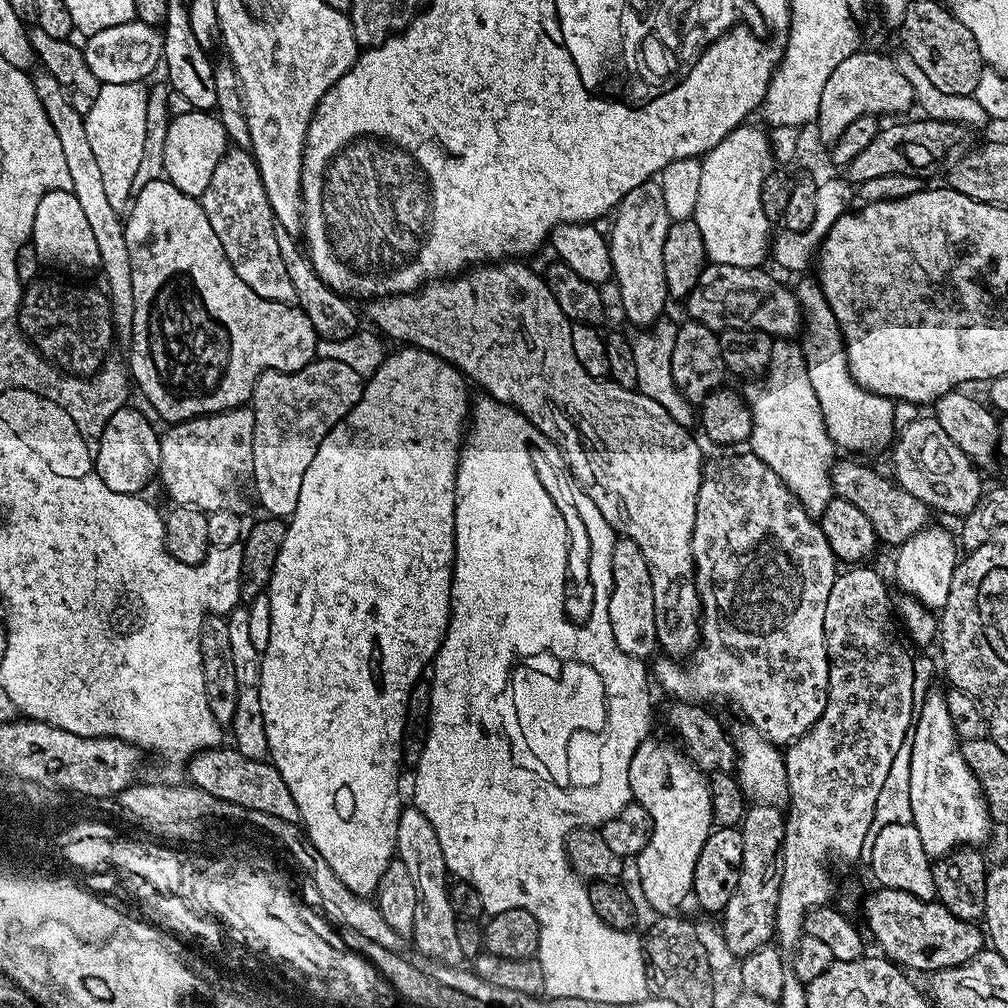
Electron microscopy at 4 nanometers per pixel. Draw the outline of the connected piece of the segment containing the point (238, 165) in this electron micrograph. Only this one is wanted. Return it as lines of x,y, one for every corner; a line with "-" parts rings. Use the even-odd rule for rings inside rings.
229,147
222,162
214,166
214,174
210,174
210,182
199,201
238,278
242,278
254,294
270,302
295,305
294,282
290,282
290,274
286,274
286,265
278,250
278,225
270,210
270,198
266,198
266,186
262,186
260,167
251,151

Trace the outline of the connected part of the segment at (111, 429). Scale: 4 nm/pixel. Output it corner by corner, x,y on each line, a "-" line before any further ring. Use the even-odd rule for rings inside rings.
125,406
114,410
114,414
110,414
110,422
106,422
106,426
102,430
102,438
98,441
96,451
94,453
94,470
98,474
98,478
102,478
102,482
106,482
106,486
110,486
110,490
114,490
118,494
130,494
135,497
151,480
157,479
160,470
160,437
161,433
156,432
156,428
133,406

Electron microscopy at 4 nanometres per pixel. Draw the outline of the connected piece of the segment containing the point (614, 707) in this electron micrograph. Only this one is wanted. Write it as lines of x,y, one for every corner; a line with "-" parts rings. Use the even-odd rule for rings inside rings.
480,398
480,400
471,405
470,408
470,427
466,432
466,439
460,449
460,461
458,462
458,470
456,471
456,513
454,514
454,534
456,535
456,558
452,561
452,613
448,619
448,629
444,635
444,640
440,643
440,648
436,651
436,659
430,665
430,714
428,715
428,737
426,738
426,746
422,750
422,758
414,766
416,772
416,781
412,784
412,796
415,807
422,810
422,814
426,814
426,818
430,818
430,826
434,826
434,834
438,834
438,843
442,845
442,858
446,858
446,866
449,873
457,881
464,881
472,884
476,889
480,898
482,898
482,906
485,913
491,914
501,912
502,910
514,910
521,908
522,910
530,910
530,914
534,914
534,918
538,918
538,926
540,927
540,950
538,959
542,966
542,974
544,975
544,991
549,997
557,996
558,998
586,998
590,1002
598,1002
602,1006
608,1004
620,1004
626,1006
630,1002
638,1002
639,1000
647,1000
650,995
650,977
648,975
648,965
644,955
645,945
642,943
639,935
635,931
629,930
623,932
617,928
612,928
609,924
598,918
598,914
594,910
594,906
590,906
590,898
585,881
581,880
576,875
575,870
570,866
568,855
564,849
564,839
569,836
576,828
596,828
603,826
607,820
612,820
618,814
622,814
622,810
627,804
633,803
632,791
630,790
630,758
634,758
634,750
638,750
638,746
643,740
649,739
652,728
652,692
648,689
648,680
650,684
650,672
646,667
645,661
636,660
630,654
626,654
618,646
618,642
614,642
614,630
610,630
610,614
608,607
610,606
610,594
612,593
612,555
614,554
614,546
616,545
618,536
613,532
611,526
606,522
606,518
602,518
602,510
598,510
598,506
594,506
594,502
589,496
584,493
584,487
576,481
572,471
564,459
564,453
560,450
560,445
550,436
544,436
532,423
527,420
524,415
512,407
511,404
499,404
498,401
491,398

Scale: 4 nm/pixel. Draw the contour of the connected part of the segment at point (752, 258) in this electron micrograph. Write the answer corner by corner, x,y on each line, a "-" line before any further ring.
751,122
736,127
718,146
714,146
700,160
702,182
698,182
698,199
695,202
695,214
692,222
698,226
702,242
706,248
706,258
713,264
742,266
743,268
761,267
770,254
770,237
772,224
770,217
762,208
762,182
773,171
772,143
768,141
768,132
755,128

